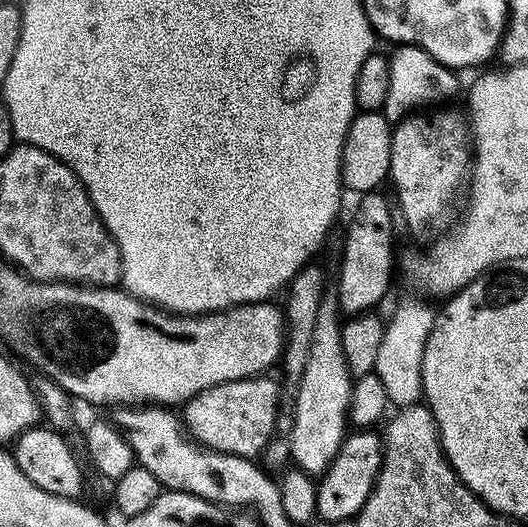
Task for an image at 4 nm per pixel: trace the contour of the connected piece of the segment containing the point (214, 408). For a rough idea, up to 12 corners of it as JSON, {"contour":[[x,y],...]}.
{"contour":[[270,375],[214,385],[180,413],[187,434],[251,459],[276,432]]}

